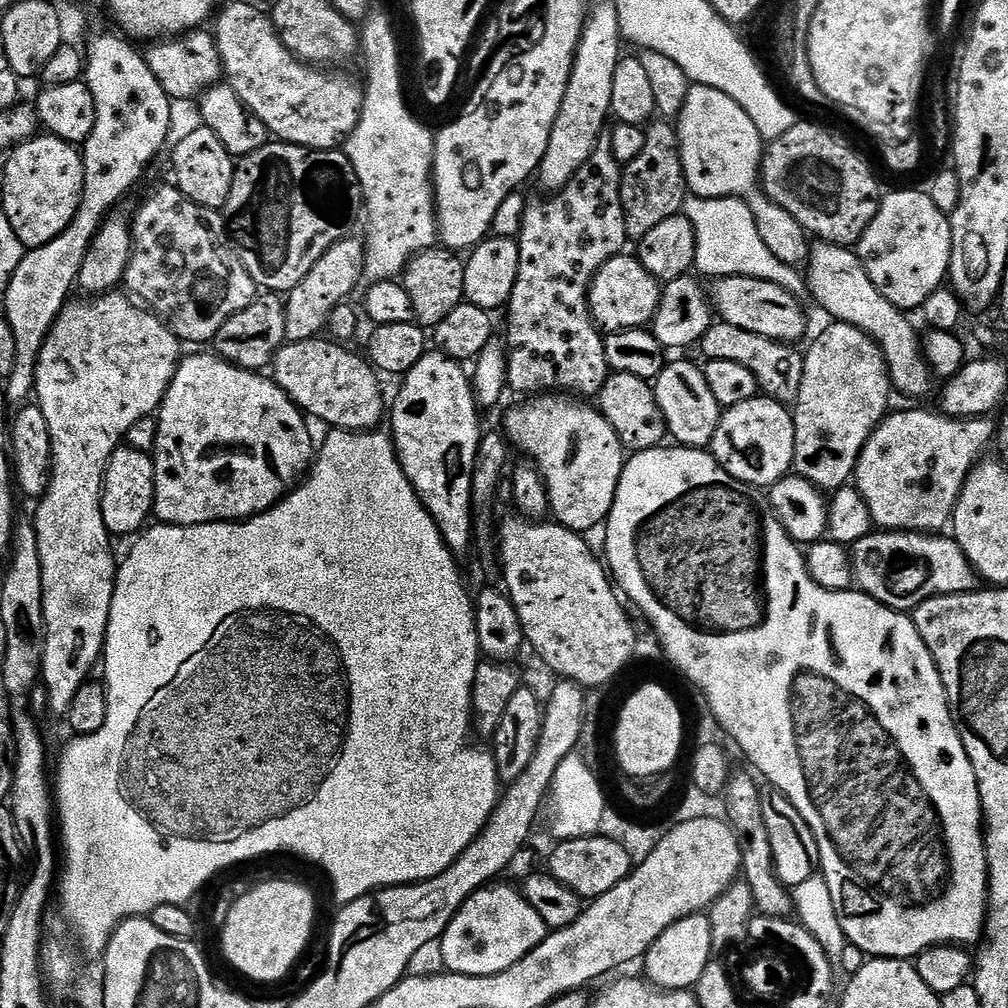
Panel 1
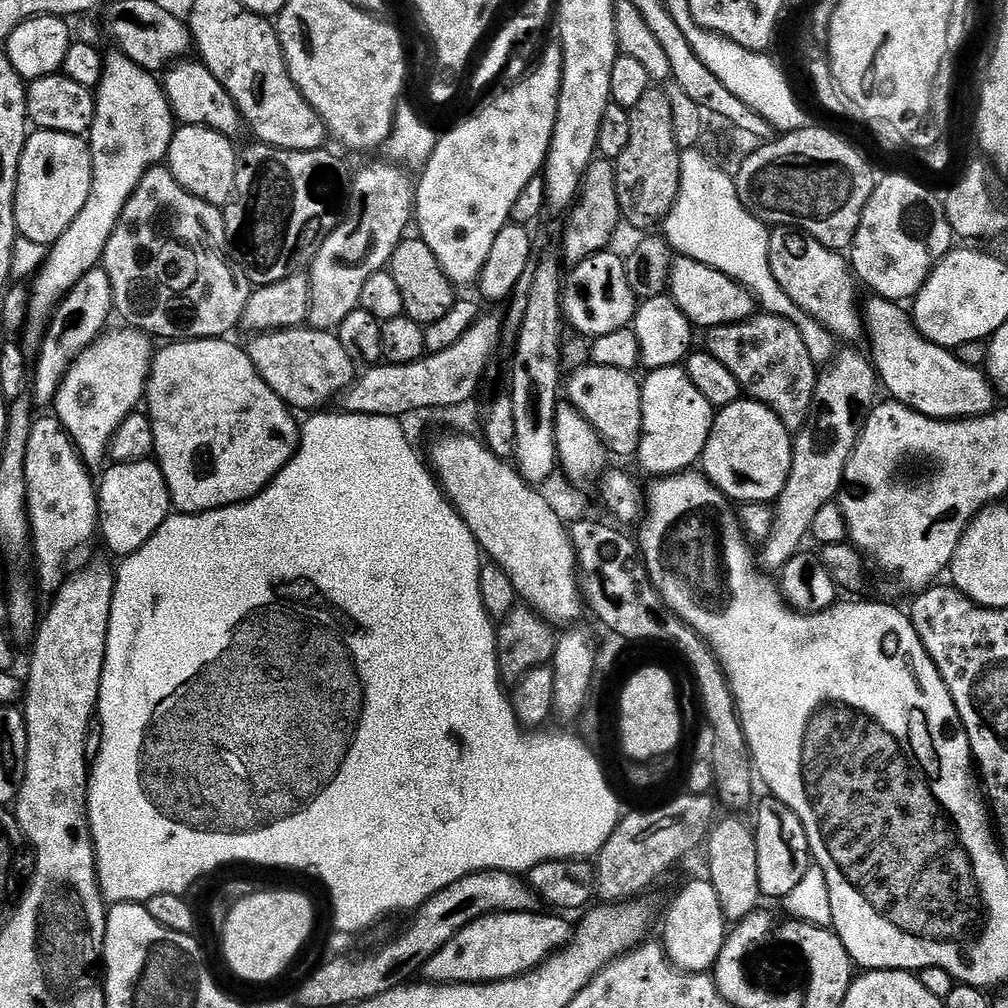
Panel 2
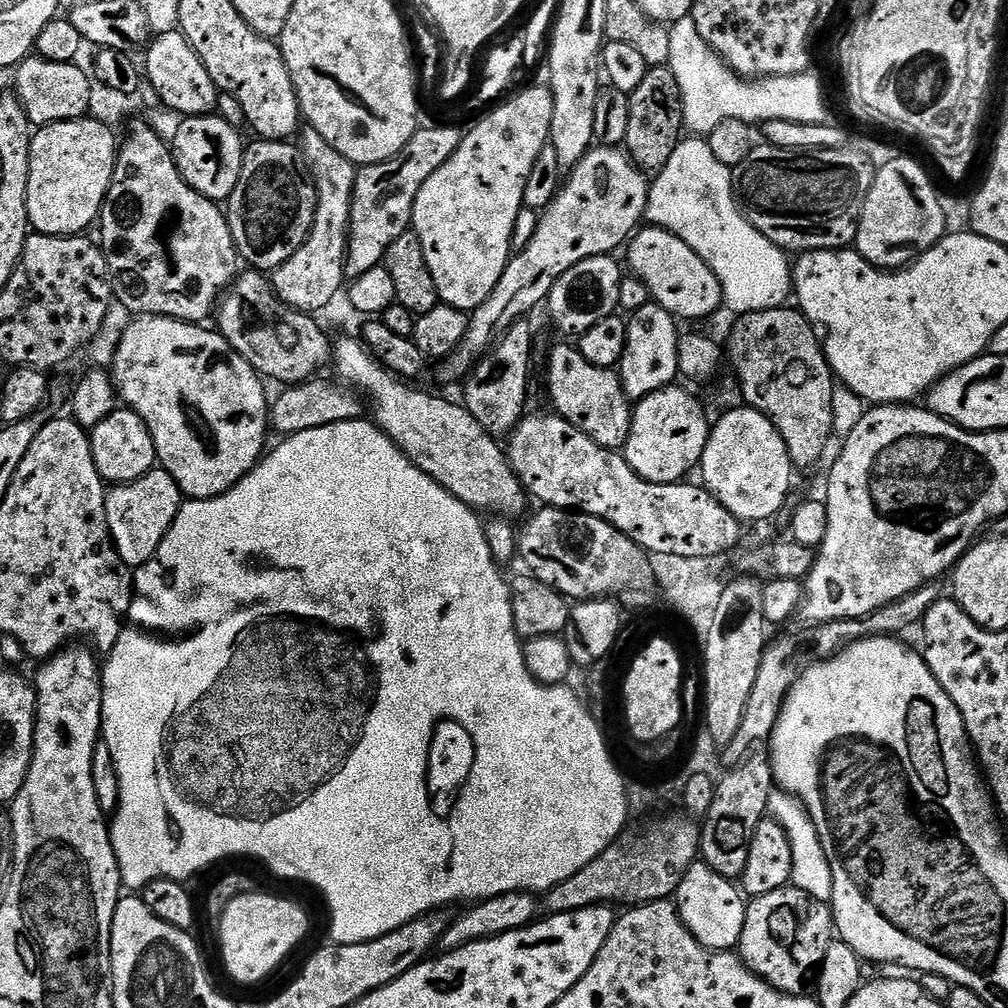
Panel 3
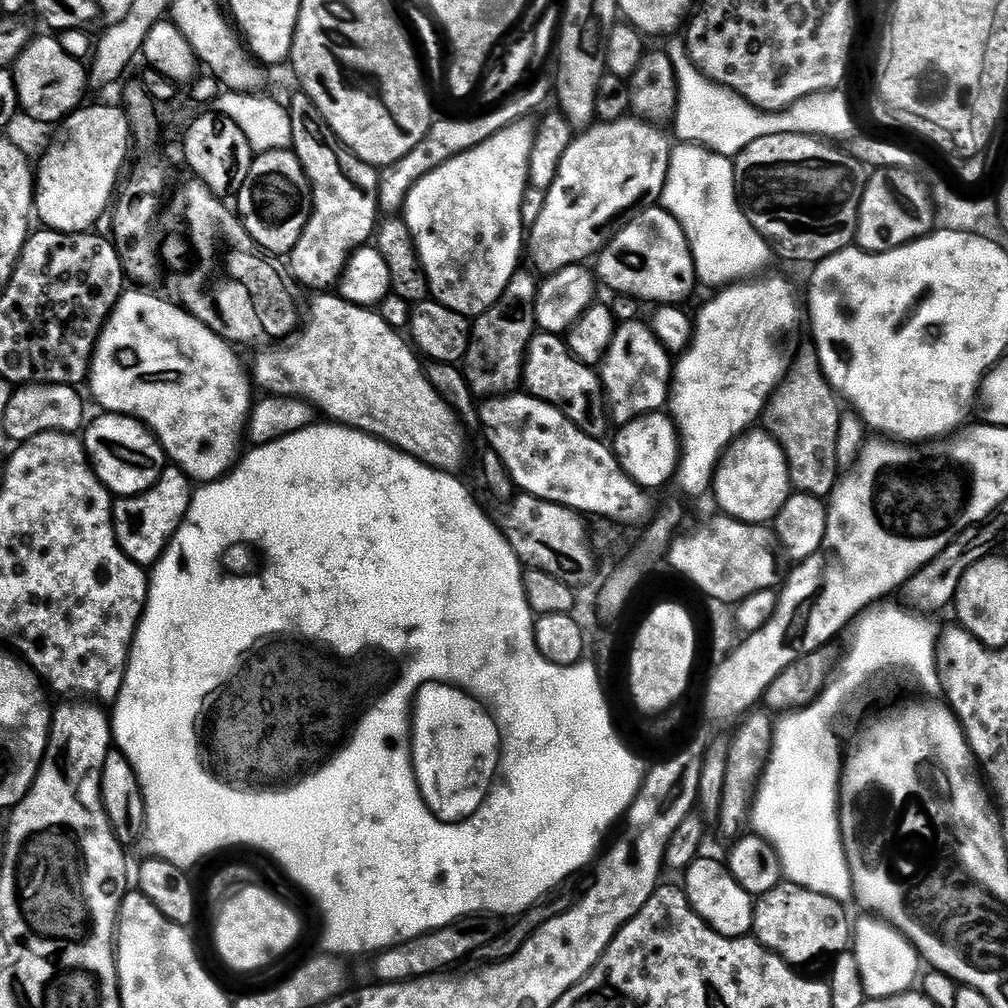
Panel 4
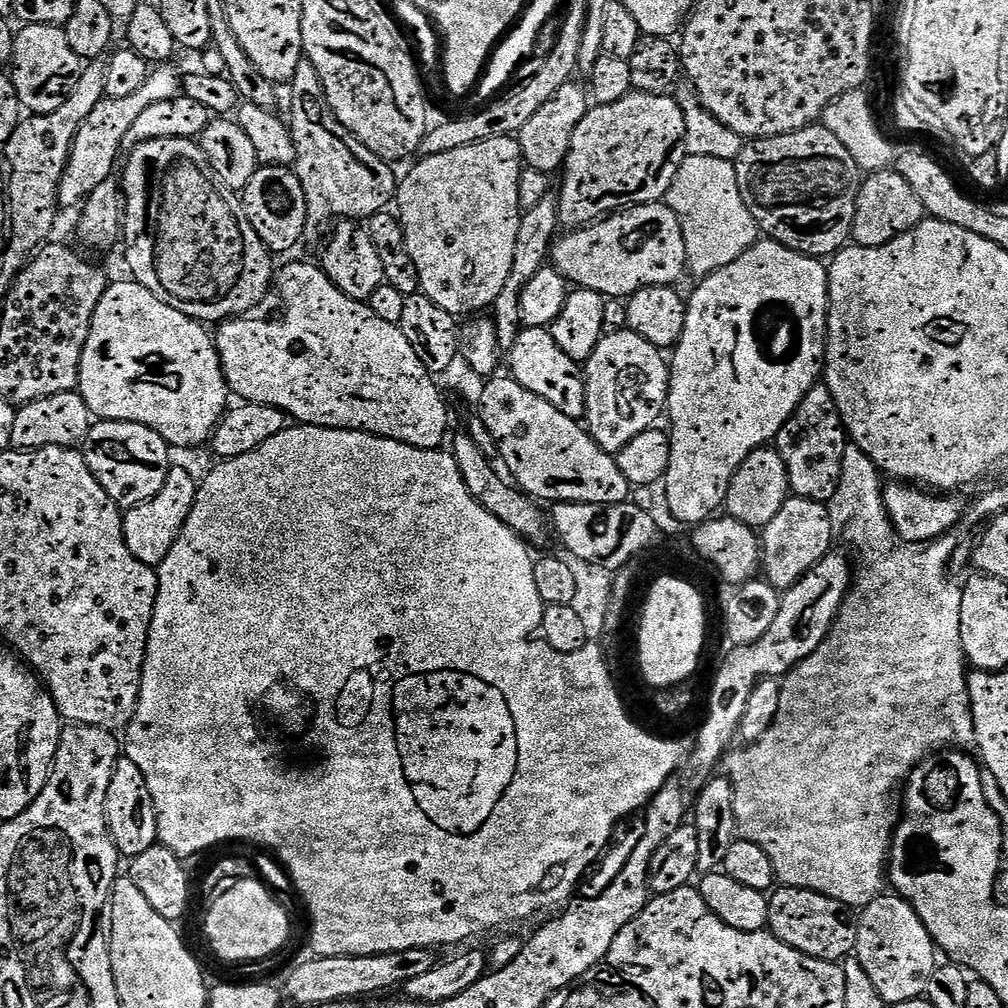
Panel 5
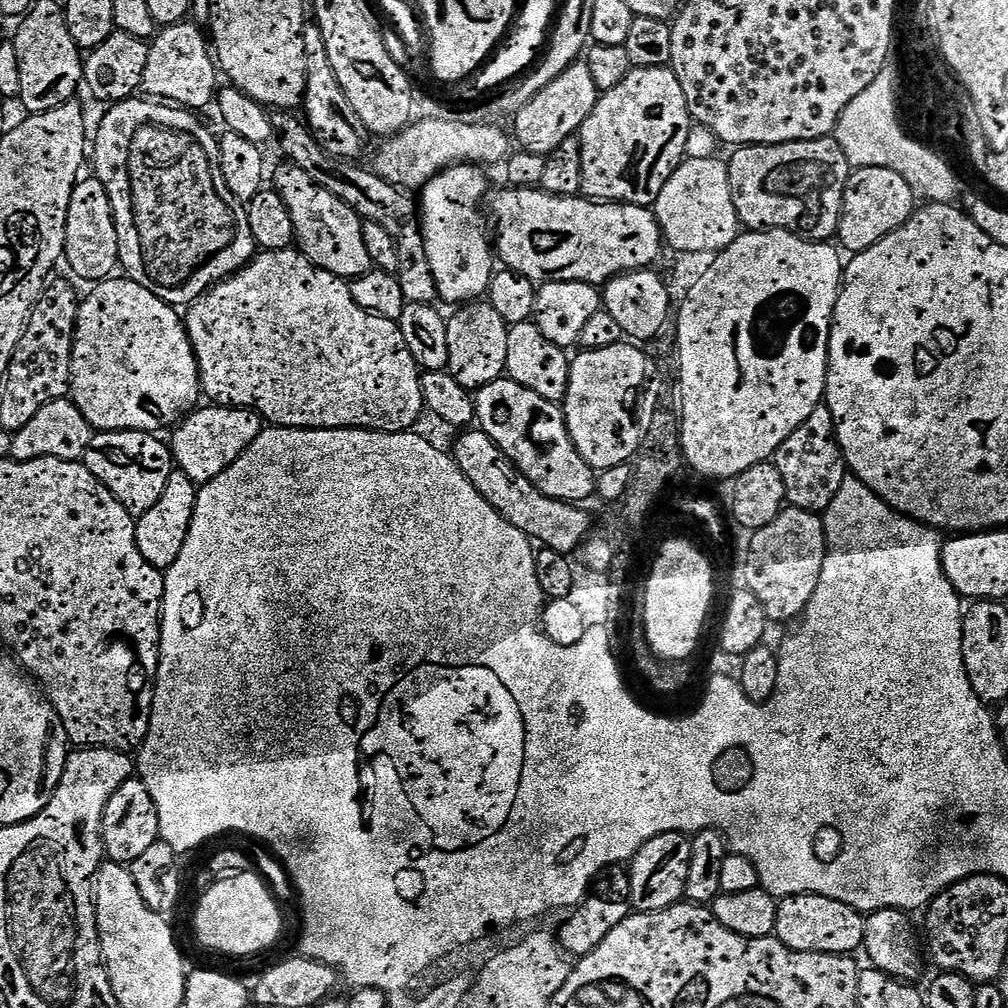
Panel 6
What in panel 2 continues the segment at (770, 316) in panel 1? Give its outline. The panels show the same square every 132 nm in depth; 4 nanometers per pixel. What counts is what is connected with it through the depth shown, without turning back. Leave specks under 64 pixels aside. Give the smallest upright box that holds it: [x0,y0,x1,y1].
[667,256,758,330]

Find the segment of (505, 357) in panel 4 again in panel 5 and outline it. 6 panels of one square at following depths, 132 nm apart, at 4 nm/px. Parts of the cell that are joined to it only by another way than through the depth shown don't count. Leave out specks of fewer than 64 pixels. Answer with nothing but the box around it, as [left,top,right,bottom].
[492,193,560,350]

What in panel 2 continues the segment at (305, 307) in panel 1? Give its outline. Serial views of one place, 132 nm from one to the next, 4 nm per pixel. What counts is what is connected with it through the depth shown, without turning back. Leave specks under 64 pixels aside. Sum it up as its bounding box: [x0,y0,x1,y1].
[307,162,416,330]

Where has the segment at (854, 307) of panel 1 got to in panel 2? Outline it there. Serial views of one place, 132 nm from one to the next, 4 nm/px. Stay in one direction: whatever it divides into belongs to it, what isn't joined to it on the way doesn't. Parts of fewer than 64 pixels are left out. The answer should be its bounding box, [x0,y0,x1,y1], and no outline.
[862,298,997,420]

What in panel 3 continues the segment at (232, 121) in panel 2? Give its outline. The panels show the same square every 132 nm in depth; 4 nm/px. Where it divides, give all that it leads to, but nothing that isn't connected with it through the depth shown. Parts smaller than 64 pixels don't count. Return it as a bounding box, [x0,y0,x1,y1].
[146,30,218,117]

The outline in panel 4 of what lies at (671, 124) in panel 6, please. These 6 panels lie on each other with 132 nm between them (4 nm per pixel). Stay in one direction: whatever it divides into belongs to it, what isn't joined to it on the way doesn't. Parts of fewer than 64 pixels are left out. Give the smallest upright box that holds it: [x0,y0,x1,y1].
[526,118,673,274]

